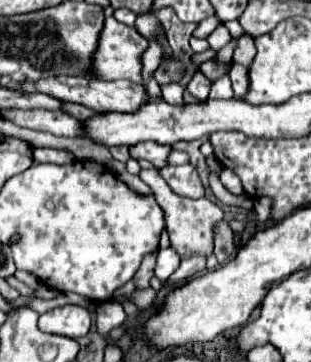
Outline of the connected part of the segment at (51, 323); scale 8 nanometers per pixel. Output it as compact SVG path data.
M67 304L41 314L39 328L49 334L81 338L91 328L91 312L77 304Z

